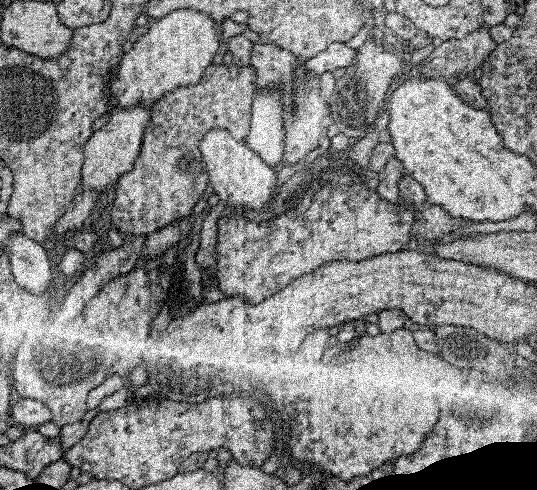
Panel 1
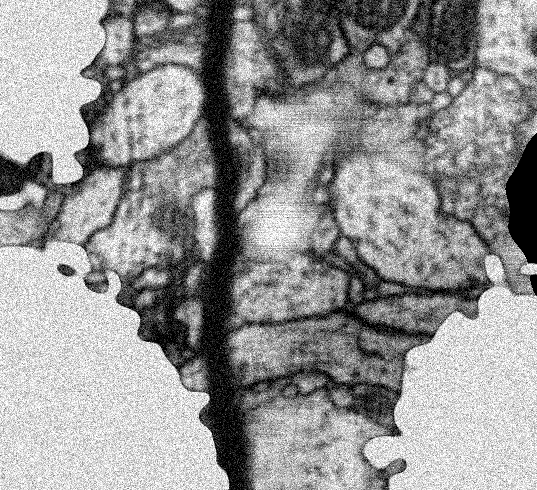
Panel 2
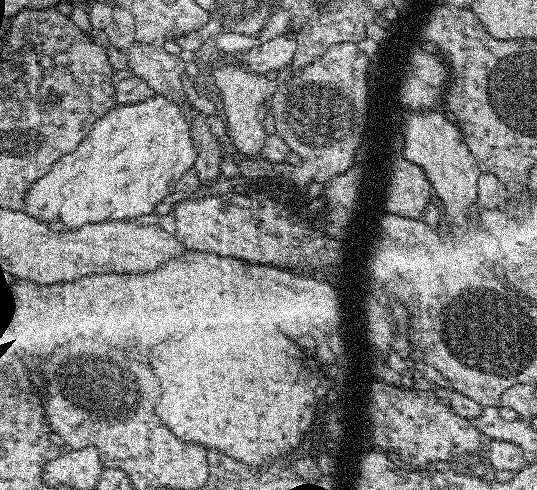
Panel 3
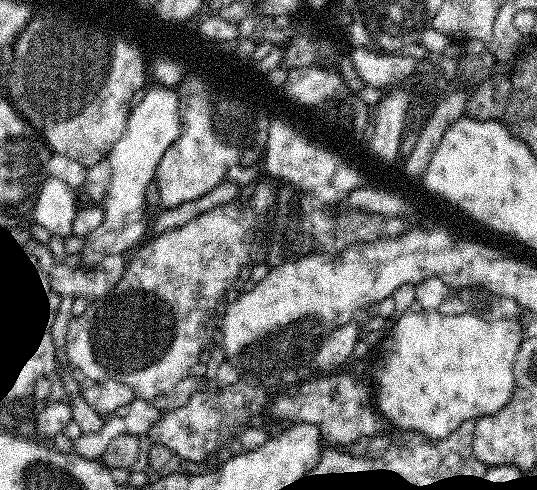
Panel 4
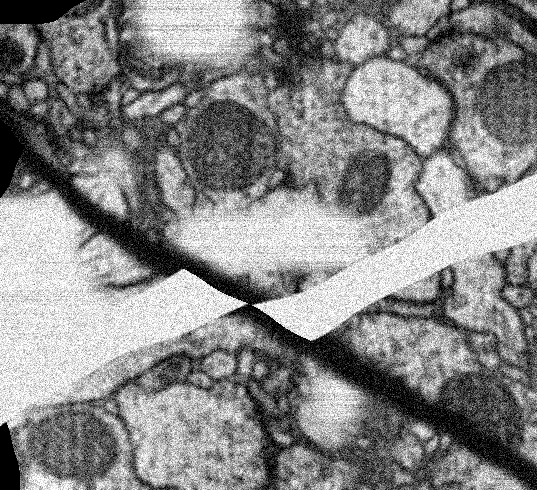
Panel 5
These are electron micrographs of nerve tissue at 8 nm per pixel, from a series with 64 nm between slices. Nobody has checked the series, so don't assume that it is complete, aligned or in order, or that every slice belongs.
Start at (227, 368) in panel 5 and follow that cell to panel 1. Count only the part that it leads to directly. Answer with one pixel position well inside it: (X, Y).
(392, 319)

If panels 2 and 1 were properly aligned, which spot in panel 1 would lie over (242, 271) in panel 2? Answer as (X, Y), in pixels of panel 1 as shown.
(321, 213)

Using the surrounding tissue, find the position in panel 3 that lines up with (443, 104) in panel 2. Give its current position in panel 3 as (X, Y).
(94, 36)

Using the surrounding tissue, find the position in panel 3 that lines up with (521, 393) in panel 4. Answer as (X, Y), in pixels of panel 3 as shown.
(148, 415)

